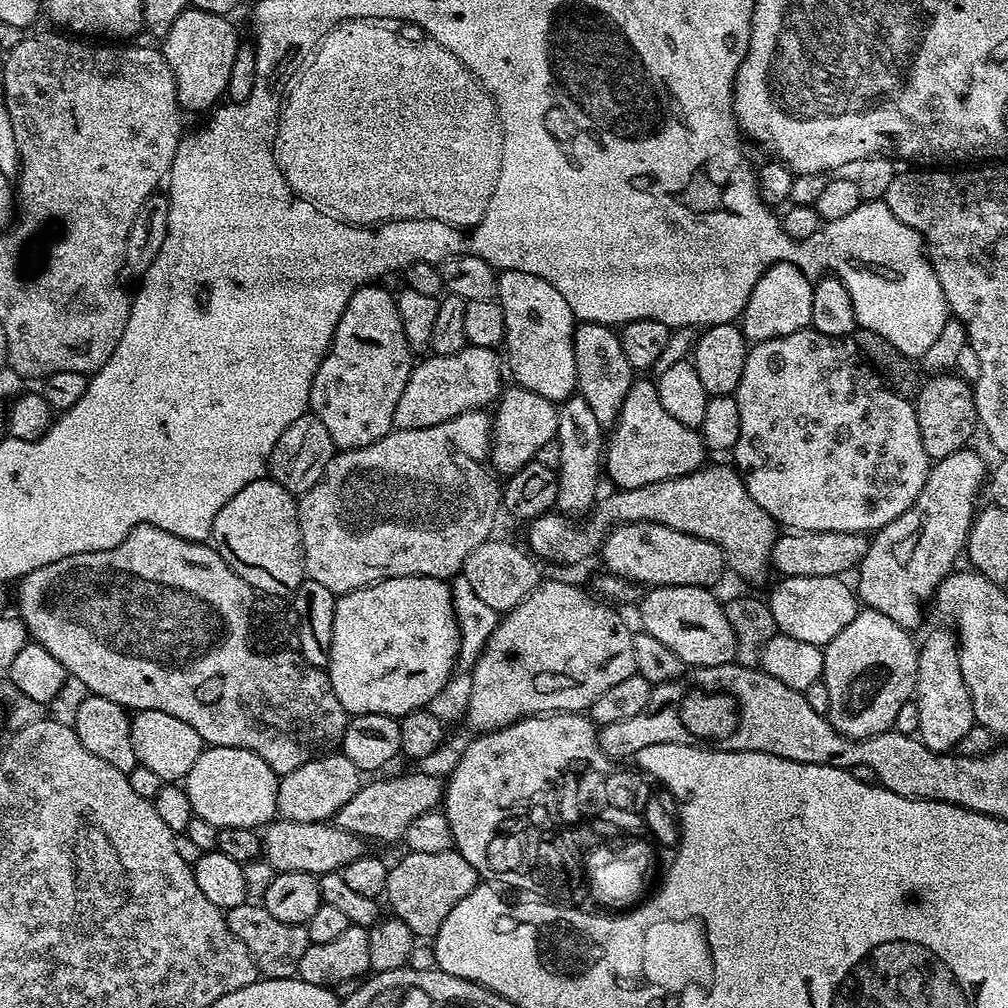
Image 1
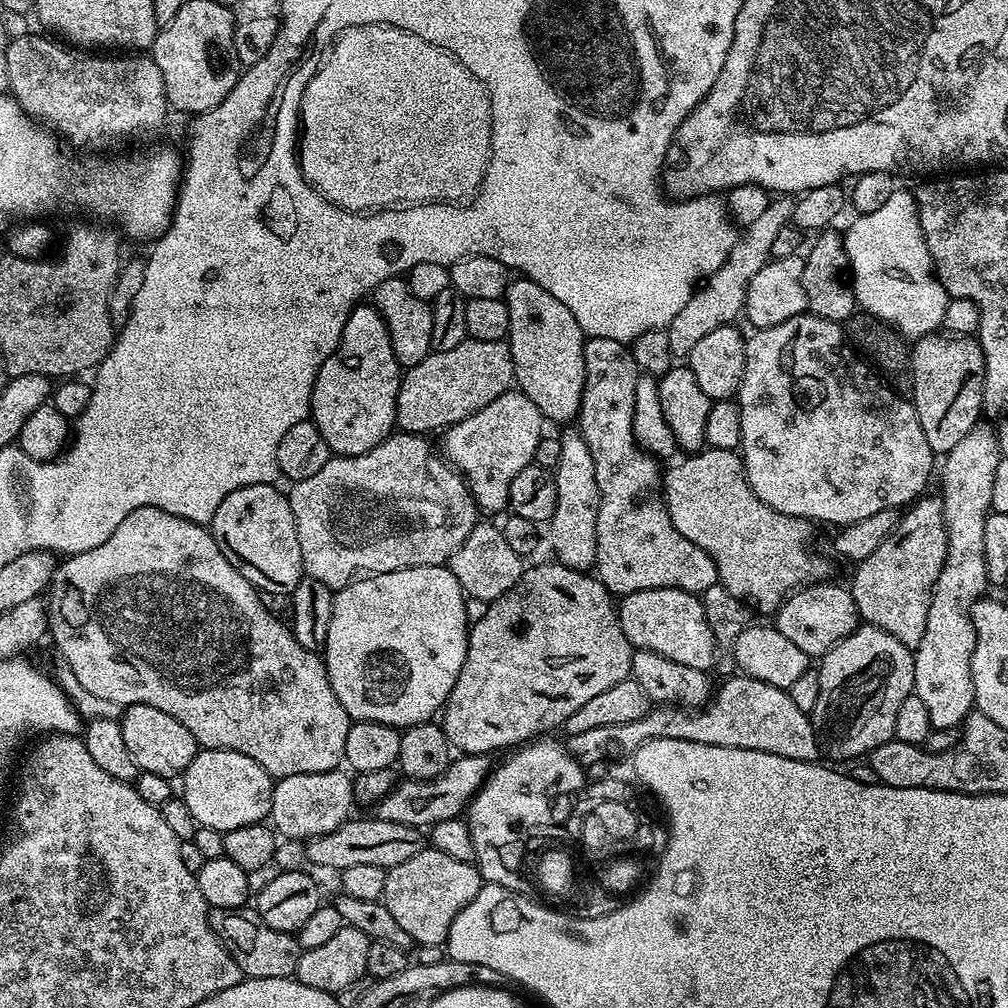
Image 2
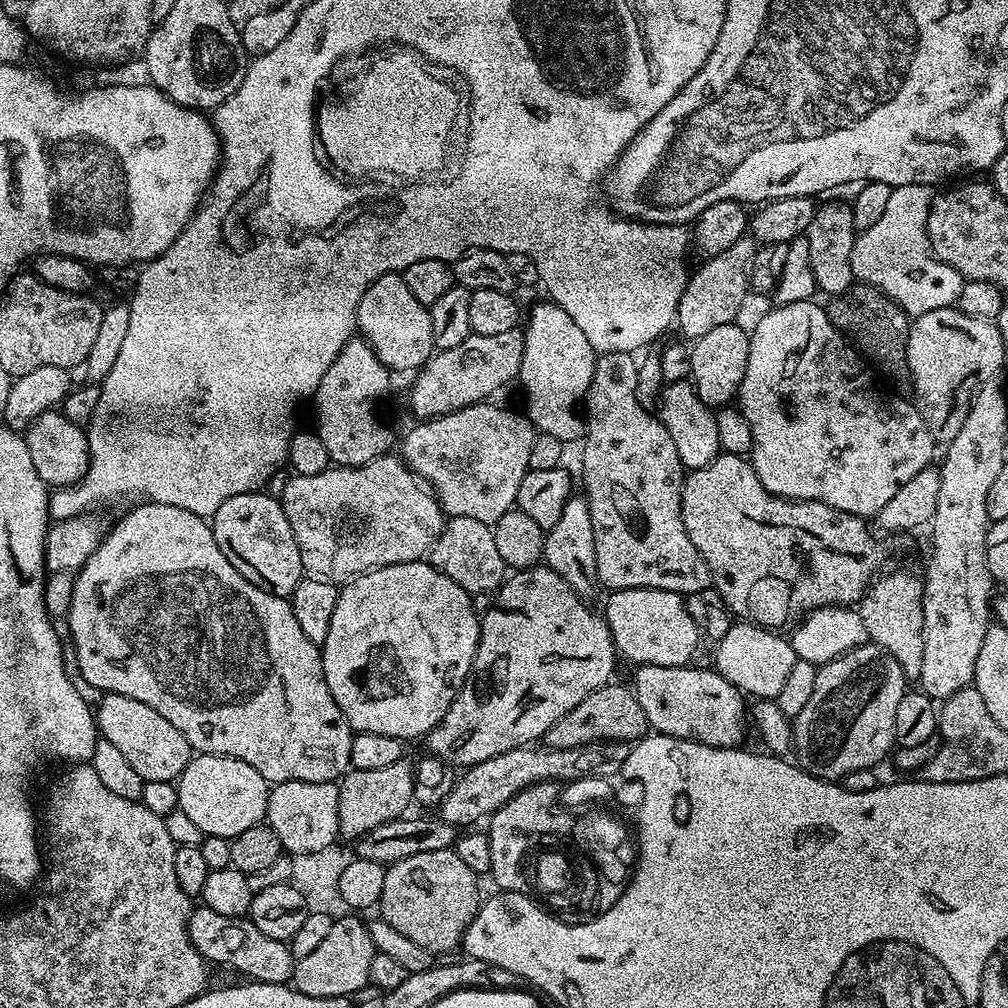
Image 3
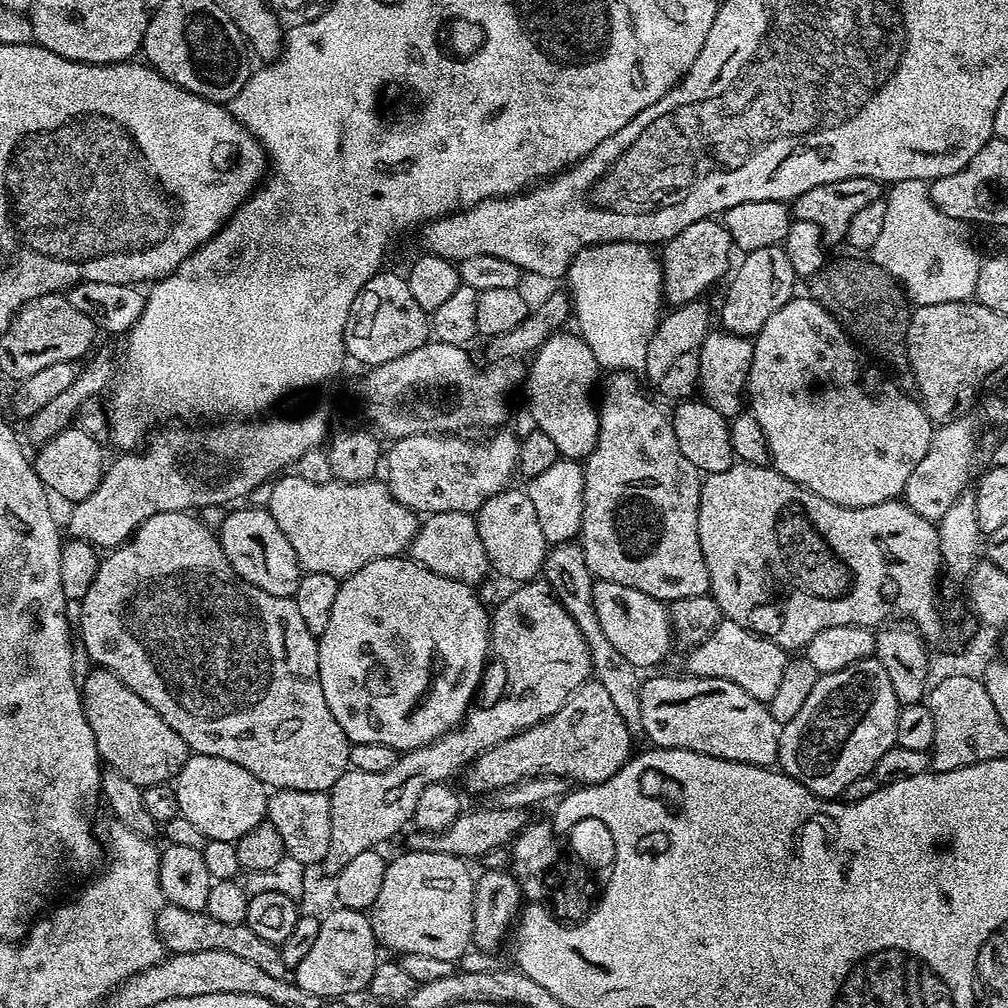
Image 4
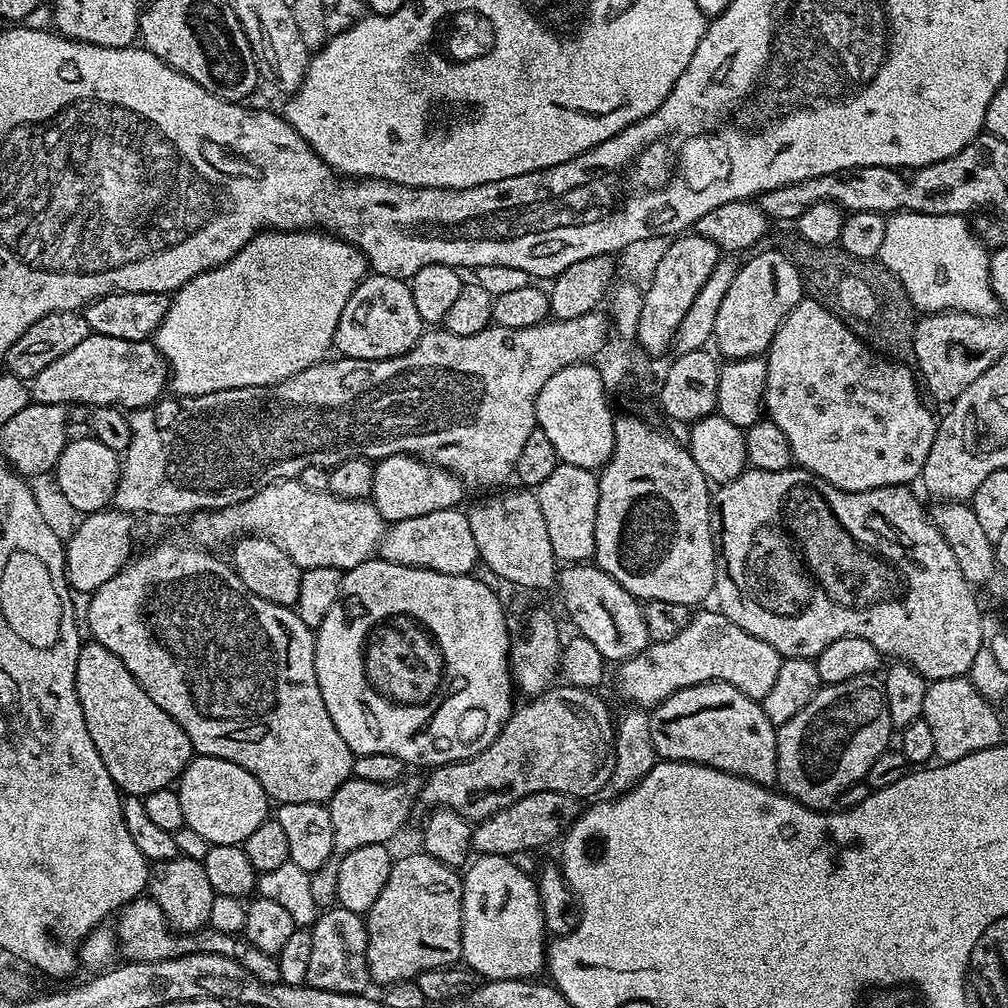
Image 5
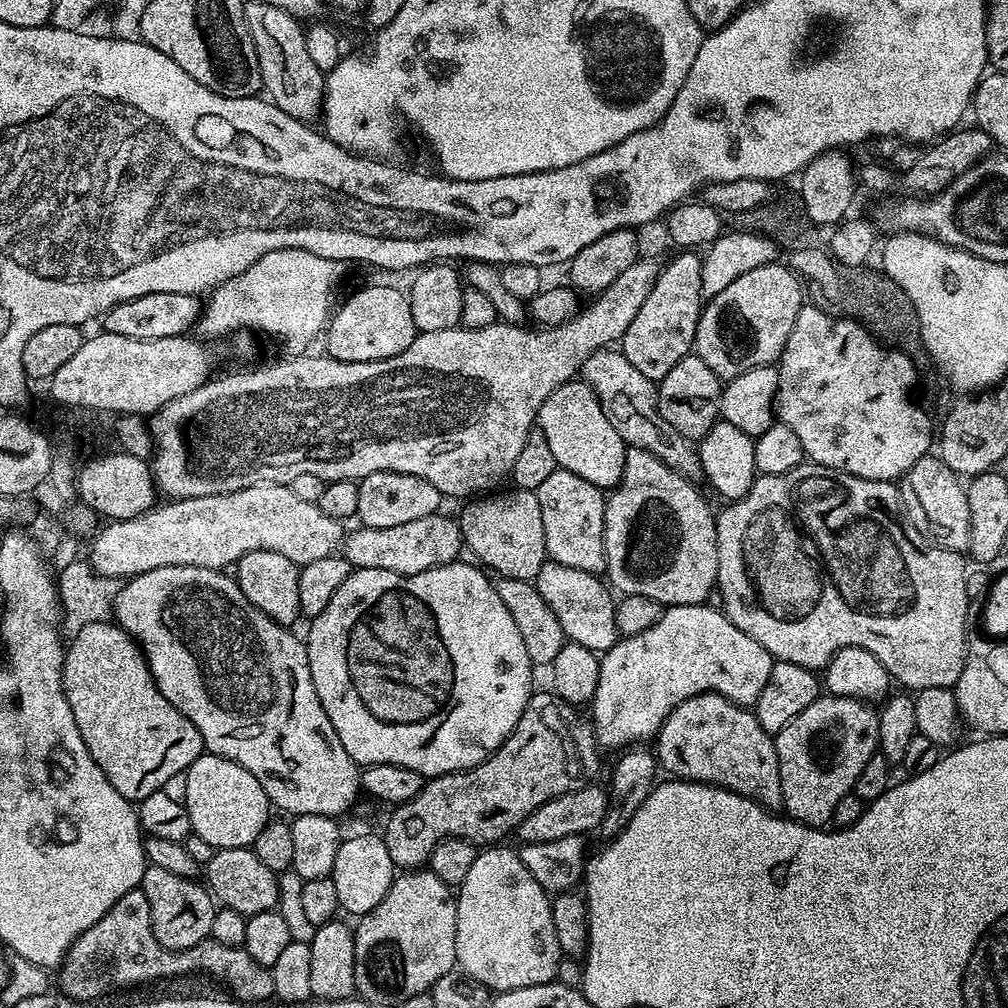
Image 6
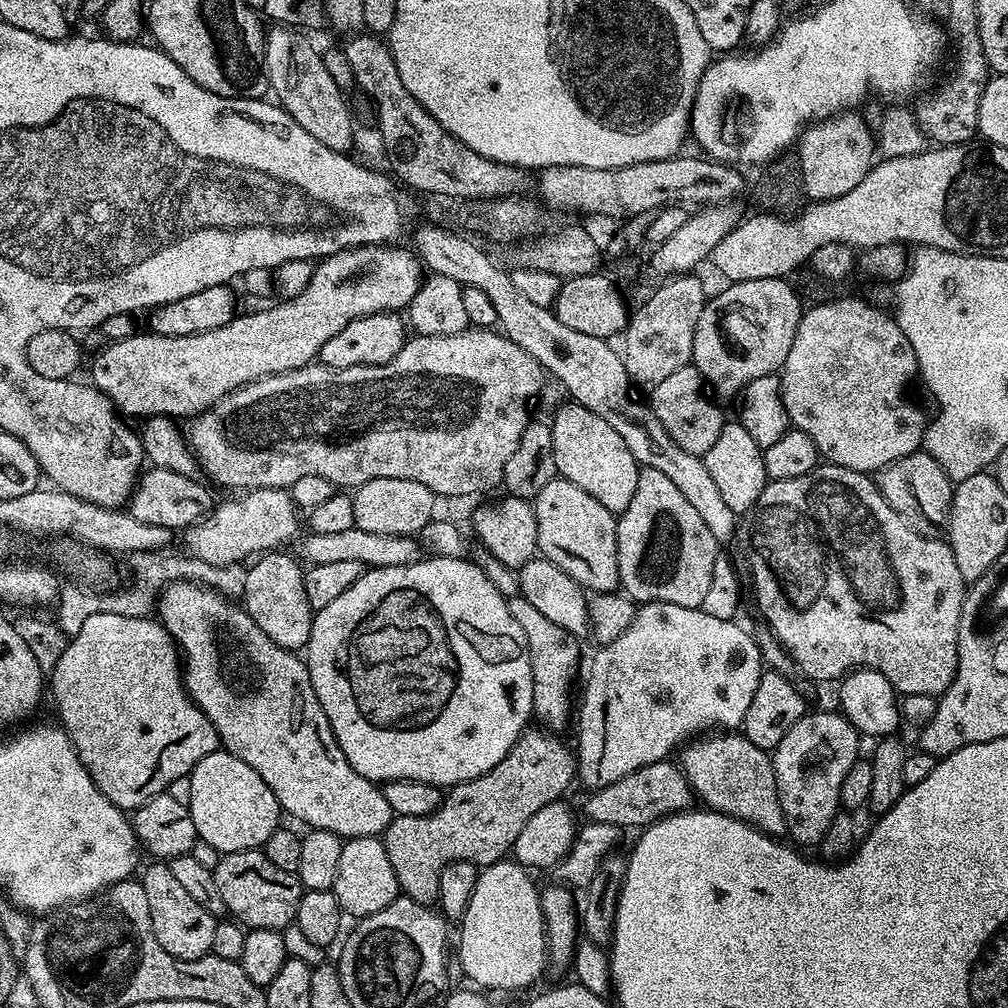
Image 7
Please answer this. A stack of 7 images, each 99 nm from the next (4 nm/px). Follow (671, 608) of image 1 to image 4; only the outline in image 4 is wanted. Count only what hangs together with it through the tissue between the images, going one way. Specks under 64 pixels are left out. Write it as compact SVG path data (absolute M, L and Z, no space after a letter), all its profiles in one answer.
M596 580L592 586L592 592L594 610L597 612L598 621L602 624L603 633L627 661L637 669L645 670L645 668L652 668L655 664L662 663L667 658L668 651L674 648L674 637L668 621L668 609L661 601L650 594L642 594L642 590L634 590L634 586L622 586L618 582L605 580Z

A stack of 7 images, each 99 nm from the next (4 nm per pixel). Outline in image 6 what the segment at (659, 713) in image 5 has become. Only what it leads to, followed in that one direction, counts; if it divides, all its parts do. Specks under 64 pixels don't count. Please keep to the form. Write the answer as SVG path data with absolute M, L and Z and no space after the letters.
M703 692L686 698L662 722L654 737L659 767L678 780L698 780L734 794L742 794L769 810L784 807L780 763L773 733L762 730L755 711L743 704Z

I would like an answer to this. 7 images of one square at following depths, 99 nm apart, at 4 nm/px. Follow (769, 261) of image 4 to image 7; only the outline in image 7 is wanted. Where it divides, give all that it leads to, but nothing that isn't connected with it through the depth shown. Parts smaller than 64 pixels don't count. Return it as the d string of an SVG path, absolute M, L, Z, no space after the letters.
M758 278L757 280L738 280L729 283L728 288L724 288L716 297L709 299L705 303L702 310L702 318L698 318L698 330L694 330L694 350L692 351L692 363L695 364L698 371L702 374L705 385L709 389L712 388L720 396L739 397L743 393L744 388L750 382L754 382L754 378L762 378L779 373L786 362L786 354L790 354L790 346L794 346L794 334L798 334L798 322L802 315L802 307L800 308L800 300L796 297L794 289L788 285L789 281L784 278Z

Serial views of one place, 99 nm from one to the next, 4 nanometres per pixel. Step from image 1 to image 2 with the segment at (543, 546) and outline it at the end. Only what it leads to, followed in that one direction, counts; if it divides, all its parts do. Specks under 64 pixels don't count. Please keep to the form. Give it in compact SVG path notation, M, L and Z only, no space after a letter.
M705 447L683 457L672 469L662 476L662 503L674 522L674 530L682 538L690 538L694 546L706 550L718 570L718 583L726 586L734 598L738 598L749 609L771 613L774 608L772 596L791 593L810 584L818 584L829 579L832 568L824 556L808 552L812 540L813 521L797 516L787 516L776 512L766 502L754 494L754 490L744 479L744 462L736 450L718 450Z

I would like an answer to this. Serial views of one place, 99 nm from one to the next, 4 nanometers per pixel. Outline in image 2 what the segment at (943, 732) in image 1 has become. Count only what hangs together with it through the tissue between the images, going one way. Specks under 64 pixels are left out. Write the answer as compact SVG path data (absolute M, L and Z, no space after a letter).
M983 426L973 428L962 442L954 446L943 457L944 469L940 472L938 494L944 502L944 525L948 535L946 562L942 574L930 598L930 614L926 614L926 631L922 633L922 642L914 649L914 694L922 698L926 711L930 713L933 729L942 727L960 728L968 713L973 711L976 695L972 681L972 655L976 645L976 631L972 625L972 607L976 601L989 591L990 585L986 574L986 554L982 554L982 537L985 532L986 518L992 511L990 493L994 486L994 474L998 471L998 462L1002 458L1000 443L996 441L995 431Z

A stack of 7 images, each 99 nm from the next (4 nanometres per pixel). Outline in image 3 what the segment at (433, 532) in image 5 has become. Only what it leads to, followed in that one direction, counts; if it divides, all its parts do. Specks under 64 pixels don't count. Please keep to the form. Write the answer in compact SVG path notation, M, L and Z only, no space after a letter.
M451 517L432 544L426 560L439 572L446 574L446 578L454 578L454 582L458 582L458 586L470 594L478 591L495 593L506 579L506 565L495 546L493 529L478 522L478 518Z

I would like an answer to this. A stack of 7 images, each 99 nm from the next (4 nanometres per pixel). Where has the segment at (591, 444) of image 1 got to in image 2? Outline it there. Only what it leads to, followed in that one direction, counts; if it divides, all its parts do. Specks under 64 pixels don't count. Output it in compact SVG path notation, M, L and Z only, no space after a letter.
M567 425L559 431L561 457L558 466L553 469L557 501L554 514L548 521L550 544L556 554L557 563L567 568L587 571L596 562L597 518L601 495L598 494L598 480L595 477L594 458L590 448L575 425Z

